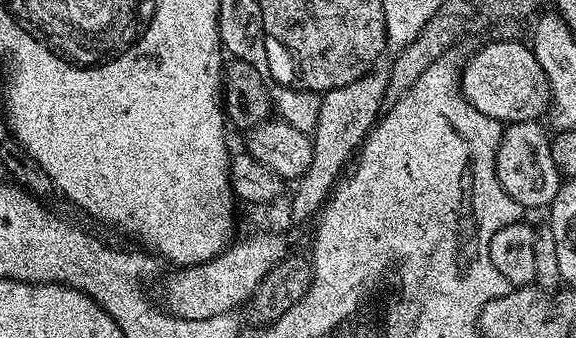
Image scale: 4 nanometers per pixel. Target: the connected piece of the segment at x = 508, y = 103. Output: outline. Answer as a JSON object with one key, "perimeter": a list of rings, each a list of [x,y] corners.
{"perimeter":[[[527,42],[524,43],[488,43],[485,47],[480,47],[472,56],[468,59],[468,64],[463,64],[461,73],[460,73],[460,90],[465,99],[467,99],[470,106],[474,109],[478,109],[478,113],[486,113],[486,117],[491,119],[500,120],[501,124],[507,125],[509,123],[521,123],[523,119],[535,120],[537,118],[536,114],[543,112],[545,108],[549,106],[550,96],[548,93],[548,82],[546,77],[542,73],[542,69],[538,65],[538,61],[534,57],[531,46]]]}

